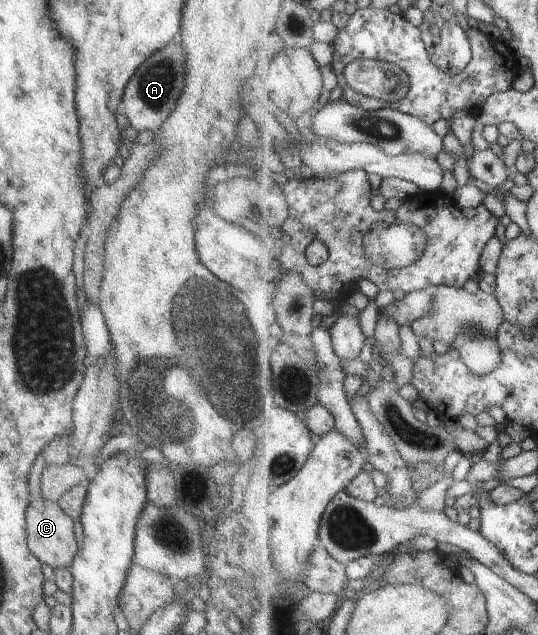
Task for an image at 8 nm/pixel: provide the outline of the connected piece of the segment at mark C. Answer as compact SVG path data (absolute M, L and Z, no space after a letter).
M36 497L29 500L24 512L25 542L28 551L41 563L52 569L69 567L77 550L74 540L74 522L66 515L57 502Z

